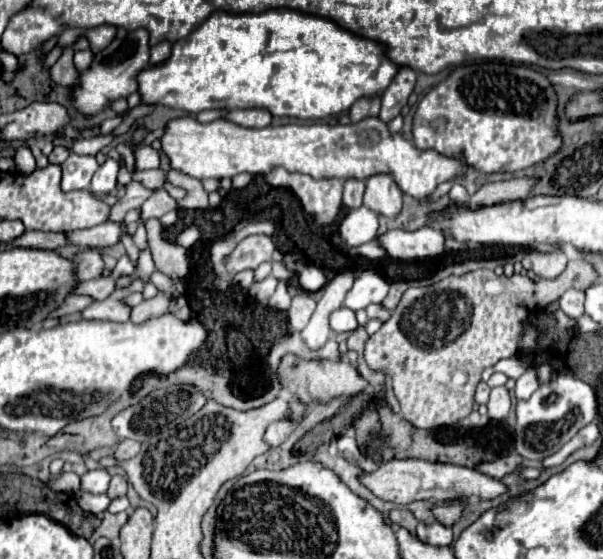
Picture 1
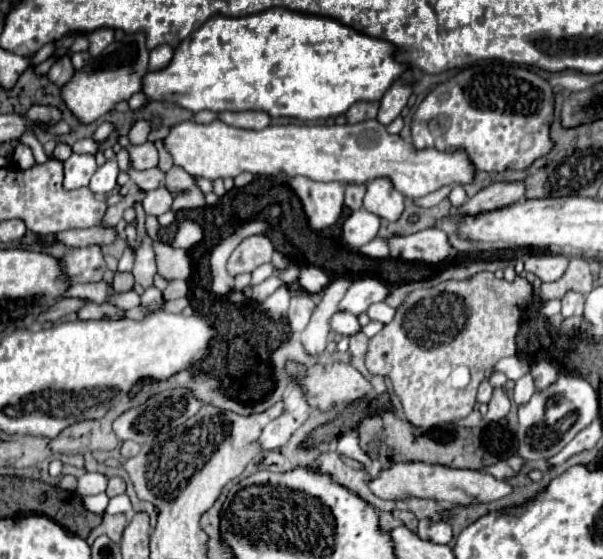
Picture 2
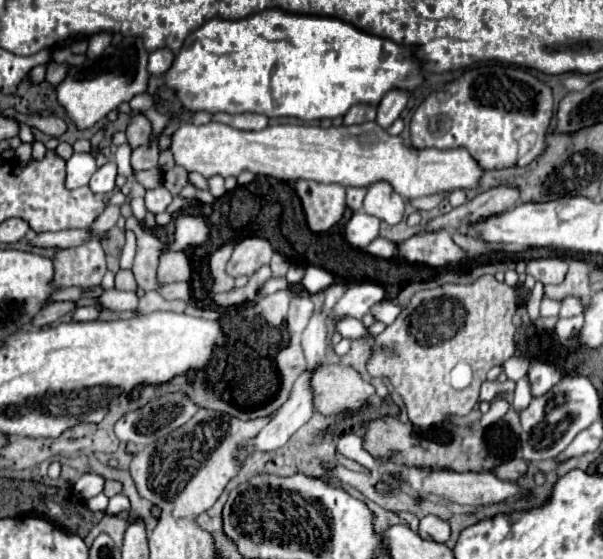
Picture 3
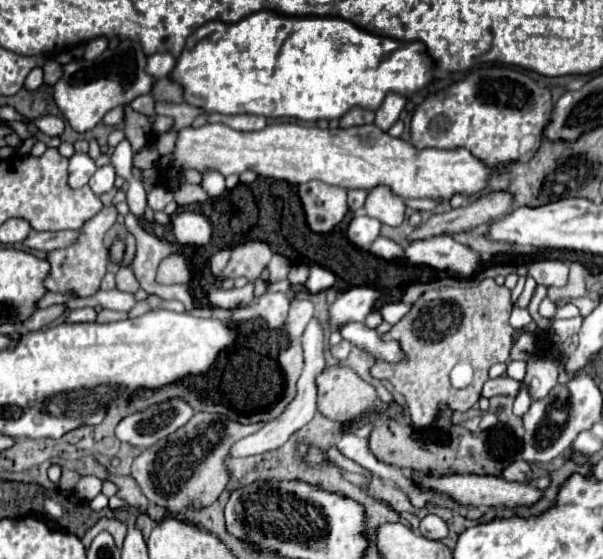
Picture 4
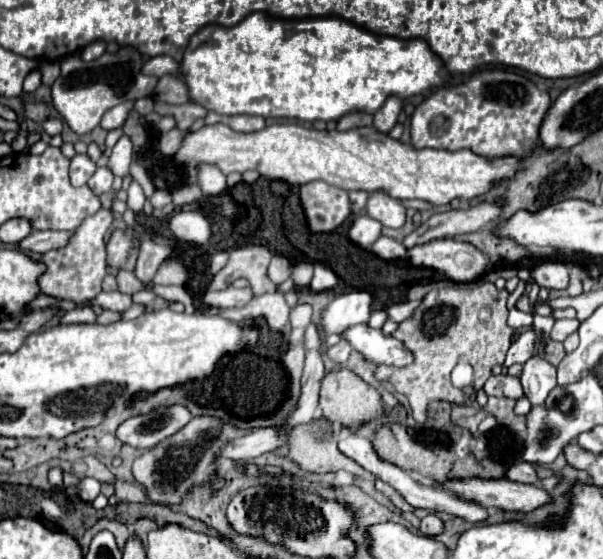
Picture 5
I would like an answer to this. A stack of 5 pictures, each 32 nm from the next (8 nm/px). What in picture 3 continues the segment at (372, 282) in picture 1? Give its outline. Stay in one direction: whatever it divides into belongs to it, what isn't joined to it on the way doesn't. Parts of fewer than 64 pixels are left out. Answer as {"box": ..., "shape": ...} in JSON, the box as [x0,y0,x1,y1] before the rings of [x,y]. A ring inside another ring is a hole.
{"box":[332,282,384,320],"shape":[[[362,282],[362,284],[352,284],[348,286],[346,294],[336,302],[332,308],[332,318],[356,318],[362,320],[364,314],[370,312],[370,308],[384,298],[384,290],[378,284],[372,282]]]}

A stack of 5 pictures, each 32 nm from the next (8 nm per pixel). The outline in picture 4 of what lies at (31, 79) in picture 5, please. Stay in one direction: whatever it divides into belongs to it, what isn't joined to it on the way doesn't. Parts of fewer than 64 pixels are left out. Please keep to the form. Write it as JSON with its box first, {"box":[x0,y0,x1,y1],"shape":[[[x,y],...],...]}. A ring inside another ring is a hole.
{"box":[24,67,44,90],"shape":[[[36,67],[28,74],[24,85],[28,90],[36,90],[43,84],[44,73],[42,67]]]}

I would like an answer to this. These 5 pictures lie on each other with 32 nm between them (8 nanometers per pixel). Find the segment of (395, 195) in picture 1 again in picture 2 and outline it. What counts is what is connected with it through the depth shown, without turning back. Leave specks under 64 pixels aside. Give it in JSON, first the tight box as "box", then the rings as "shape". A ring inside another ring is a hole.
{"box":[364,178,404,222],"shape":[[[378,178],[366,186],[364,208],[388,222],[396,222],[404,212],[404,196],[392,188],[390,180]]]}

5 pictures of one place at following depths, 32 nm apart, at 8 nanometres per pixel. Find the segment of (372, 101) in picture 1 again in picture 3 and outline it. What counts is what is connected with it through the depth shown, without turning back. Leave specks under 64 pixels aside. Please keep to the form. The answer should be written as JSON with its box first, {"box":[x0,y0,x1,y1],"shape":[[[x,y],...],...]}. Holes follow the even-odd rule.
{"box":[344,106,376,126],"shape":[[[352,106],[346,116],[344,116],[344,126],[352,124],[362,124],[362,122],[372,122],[376,118],[376,108],[374,106]]]}

